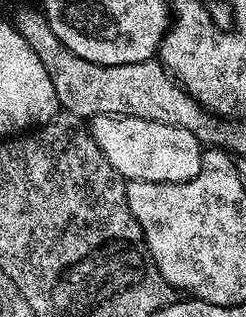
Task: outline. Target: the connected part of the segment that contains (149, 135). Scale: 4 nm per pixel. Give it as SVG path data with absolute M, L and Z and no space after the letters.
M94 116L90 120L90 131L94 142L98 142L98 150L106 154L106 162L110 162L125 181L186 182L199 174L204 161L205 149L200 139L190 134L190 130L166 122L133 116Z

